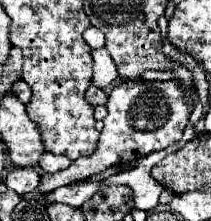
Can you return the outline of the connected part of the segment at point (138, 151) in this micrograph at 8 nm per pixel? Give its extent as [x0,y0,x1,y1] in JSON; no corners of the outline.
[38,79,194,193]

